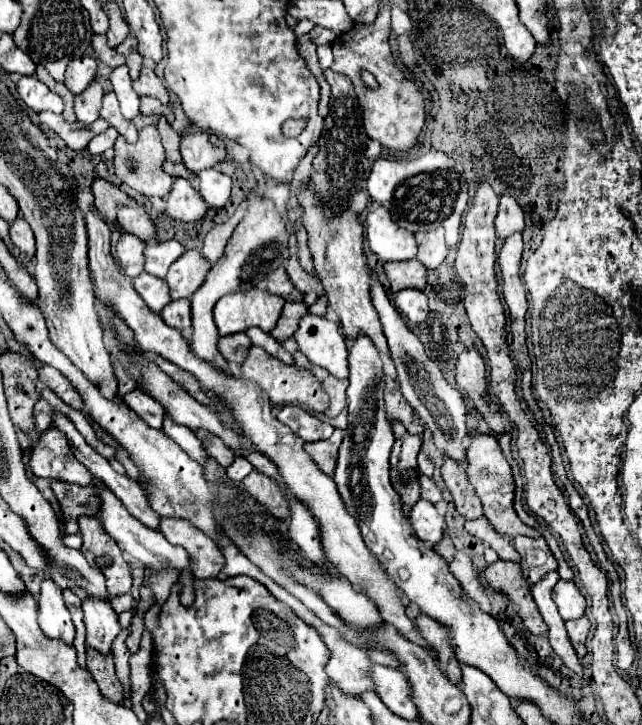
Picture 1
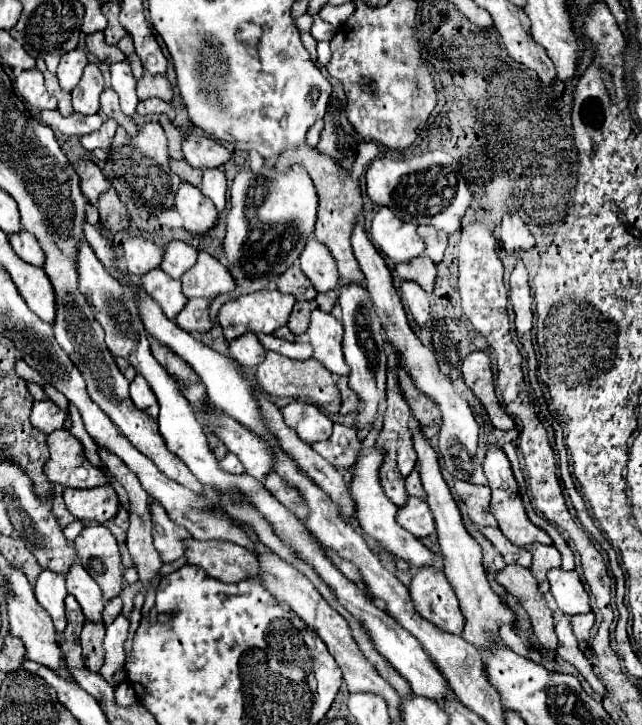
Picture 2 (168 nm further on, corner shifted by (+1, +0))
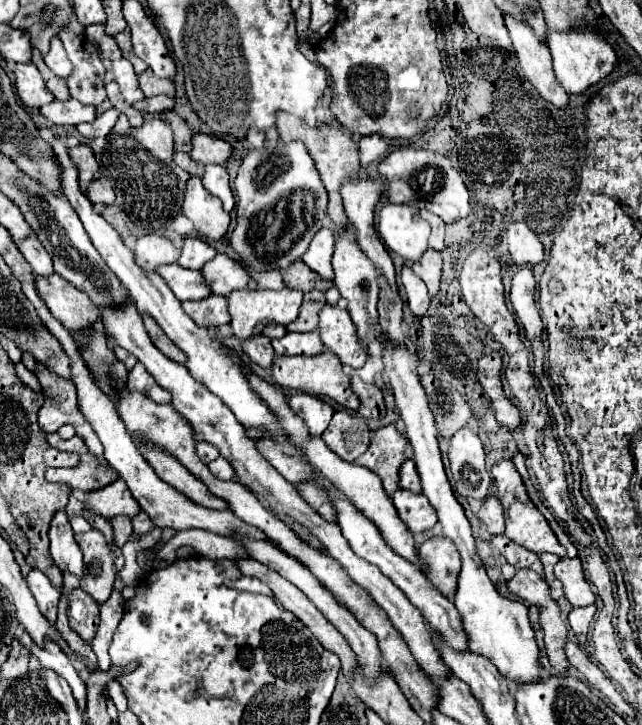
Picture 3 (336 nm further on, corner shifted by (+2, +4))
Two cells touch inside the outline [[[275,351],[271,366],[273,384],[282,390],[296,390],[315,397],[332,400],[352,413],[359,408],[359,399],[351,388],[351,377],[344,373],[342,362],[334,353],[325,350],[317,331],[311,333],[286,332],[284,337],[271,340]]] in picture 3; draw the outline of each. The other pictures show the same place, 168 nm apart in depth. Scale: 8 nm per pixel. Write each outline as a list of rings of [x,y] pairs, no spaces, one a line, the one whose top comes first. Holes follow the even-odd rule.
[[[317,331],[311,333],[286,332],[284,337],[271,340],[275,356],[314,356],[325,351]]]
[[[325,350],[314,356],[274,356],[271,366],[273,384],[281,387],[282,390],[296,390],[300,393],[308,393],[315,397],[332,400],[338,403],[344,410],[352,413],[359,408],[359,399],[351,388],[351,377],[344,373],[342,362],[334,353]]]

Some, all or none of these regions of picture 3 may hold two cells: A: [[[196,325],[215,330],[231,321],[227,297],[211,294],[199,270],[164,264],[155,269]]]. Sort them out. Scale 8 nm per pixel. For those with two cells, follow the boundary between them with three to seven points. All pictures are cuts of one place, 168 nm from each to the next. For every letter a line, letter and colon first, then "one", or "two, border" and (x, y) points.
A: two, border (211, 295), (197, 300), (185, 300), (181, 304)

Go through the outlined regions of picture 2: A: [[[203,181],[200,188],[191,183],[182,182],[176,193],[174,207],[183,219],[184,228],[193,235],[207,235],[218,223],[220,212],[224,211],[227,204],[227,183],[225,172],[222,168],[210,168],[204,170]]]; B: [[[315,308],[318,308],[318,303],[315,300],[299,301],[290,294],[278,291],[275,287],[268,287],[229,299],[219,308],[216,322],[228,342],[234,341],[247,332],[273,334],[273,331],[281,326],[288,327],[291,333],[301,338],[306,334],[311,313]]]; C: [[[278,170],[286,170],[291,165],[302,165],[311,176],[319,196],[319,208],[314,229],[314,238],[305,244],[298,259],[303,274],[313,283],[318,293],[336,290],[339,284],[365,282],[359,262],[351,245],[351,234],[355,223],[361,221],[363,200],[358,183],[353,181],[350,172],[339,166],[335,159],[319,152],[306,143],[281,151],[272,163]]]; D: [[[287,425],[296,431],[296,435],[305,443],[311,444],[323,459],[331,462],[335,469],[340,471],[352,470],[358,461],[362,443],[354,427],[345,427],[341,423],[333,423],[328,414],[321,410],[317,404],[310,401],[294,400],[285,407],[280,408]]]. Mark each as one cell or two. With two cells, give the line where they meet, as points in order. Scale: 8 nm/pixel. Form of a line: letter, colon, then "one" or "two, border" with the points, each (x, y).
A: two, border (200, 188), (210, 200), (219, 212)
B: two, border (297, 300), (291, 309), (288, 320), (285, 323), (286, 325)
C: two, border (313, 238), (321, 242), (330, 251), (335, 260), (340, 283)
D: two, border (334, 423), (329, 436), (311, 444)

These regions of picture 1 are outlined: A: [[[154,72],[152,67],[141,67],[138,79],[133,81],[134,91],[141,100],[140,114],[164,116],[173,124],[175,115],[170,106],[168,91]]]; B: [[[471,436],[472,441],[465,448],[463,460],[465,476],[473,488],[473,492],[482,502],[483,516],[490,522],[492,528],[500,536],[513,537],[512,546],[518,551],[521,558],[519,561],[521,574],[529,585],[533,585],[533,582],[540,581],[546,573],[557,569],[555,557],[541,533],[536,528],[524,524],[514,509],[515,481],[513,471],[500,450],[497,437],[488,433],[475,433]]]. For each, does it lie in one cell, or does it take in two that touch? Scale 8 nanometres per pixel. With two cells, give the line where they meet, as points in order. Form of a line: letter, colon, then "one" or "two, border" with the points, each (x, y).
A: two, border (139, 96), (148, 95), (169, 105)
B: two, border (540, 536), (532, 537), (517, 534), (513, 537)

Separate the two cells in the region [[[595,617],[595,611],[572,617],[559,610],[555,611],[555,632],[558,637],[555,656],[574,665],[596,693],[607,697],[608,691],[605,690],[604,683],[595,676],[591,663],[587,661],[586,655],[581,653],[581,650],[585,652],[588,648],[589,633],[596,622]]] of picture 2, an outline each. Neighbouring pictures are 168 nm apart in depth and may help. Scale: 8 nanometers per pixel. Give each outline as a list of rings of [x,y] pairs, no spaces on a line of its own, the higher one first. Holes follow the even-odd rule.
[[[559,610],[554,612],[555,632],[558,637],[558,647],[555,656],[574,665],[596,693],[607,697],[608,691],[605,690],[604,683],[595,676],[591,663],[587,661],[586,655],[581,653],[581,648],[579,648],[572,630],[570,618],[570,616]]]
[[[592,611],[572,616],[570,618],[573,633],[576,637],[579,648],[581,648],[583,652],[588,648],[589,633],[591,633],[593,624],[596,622],[595,617],[596,613],[595,611]]]

